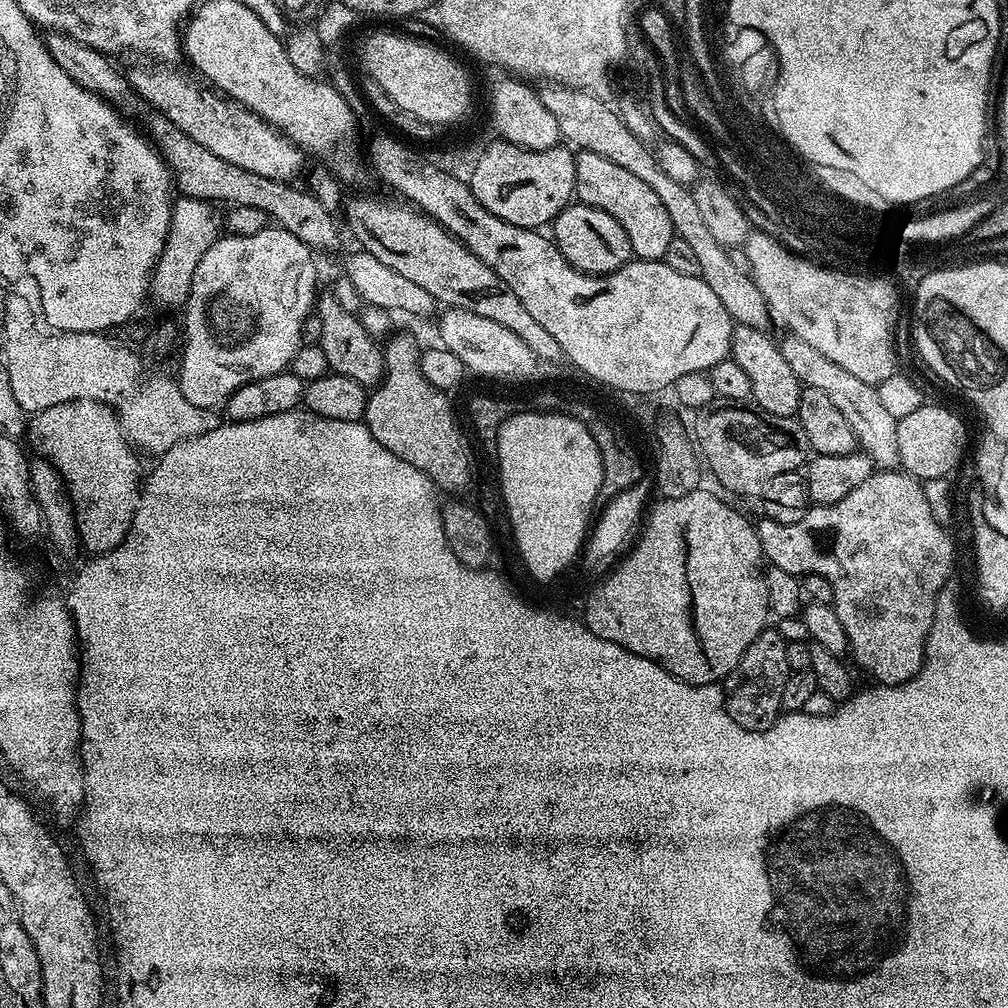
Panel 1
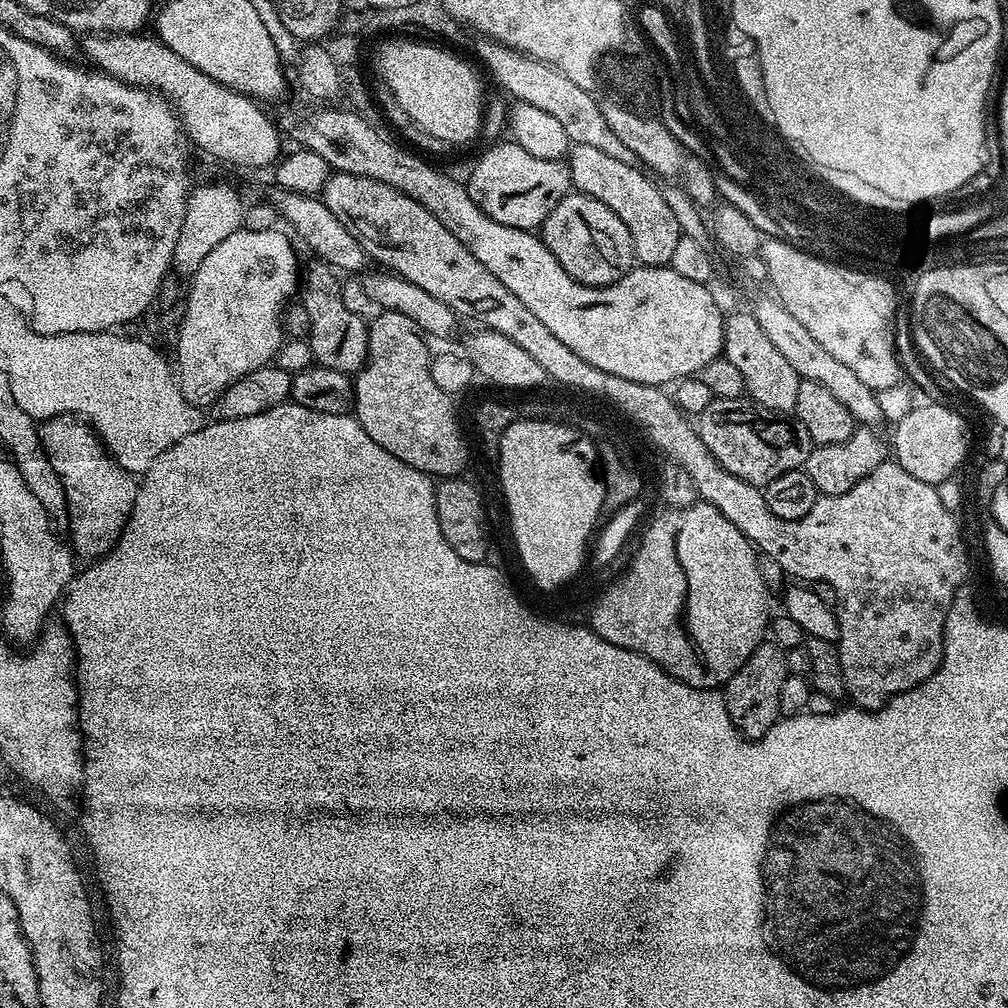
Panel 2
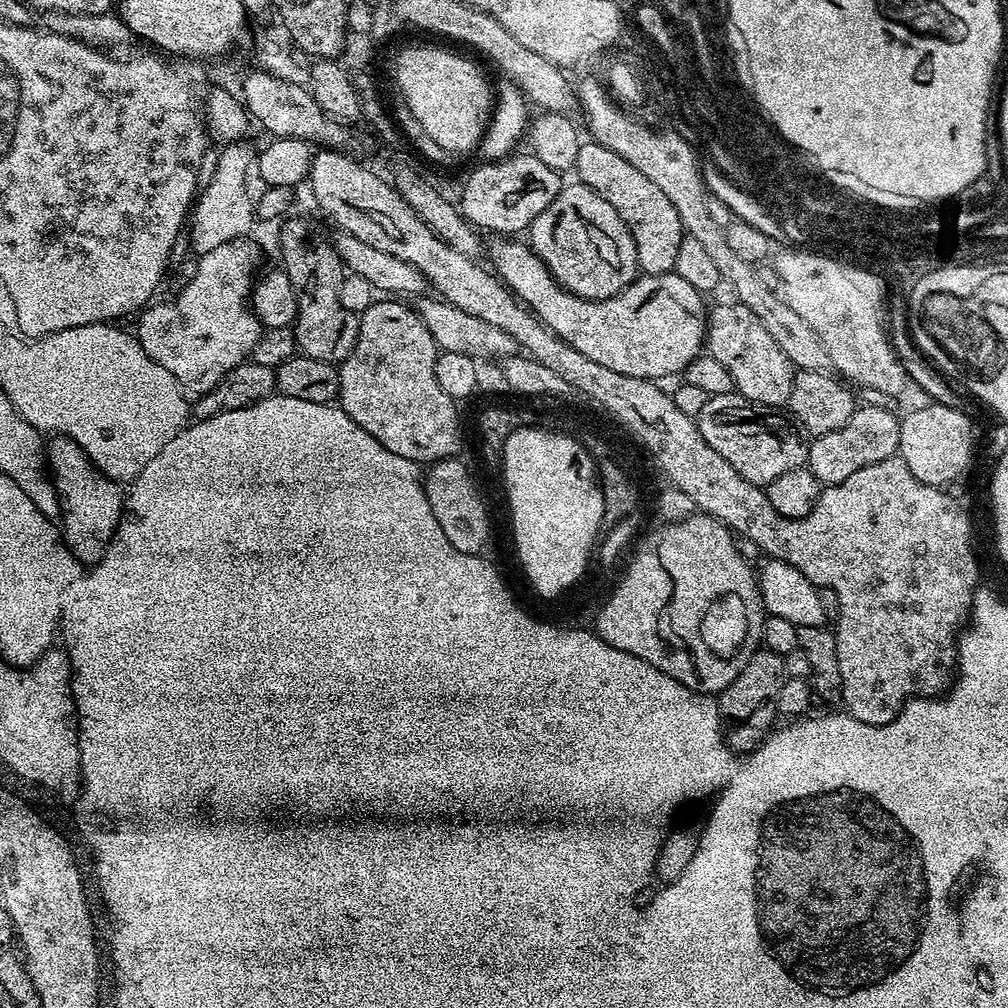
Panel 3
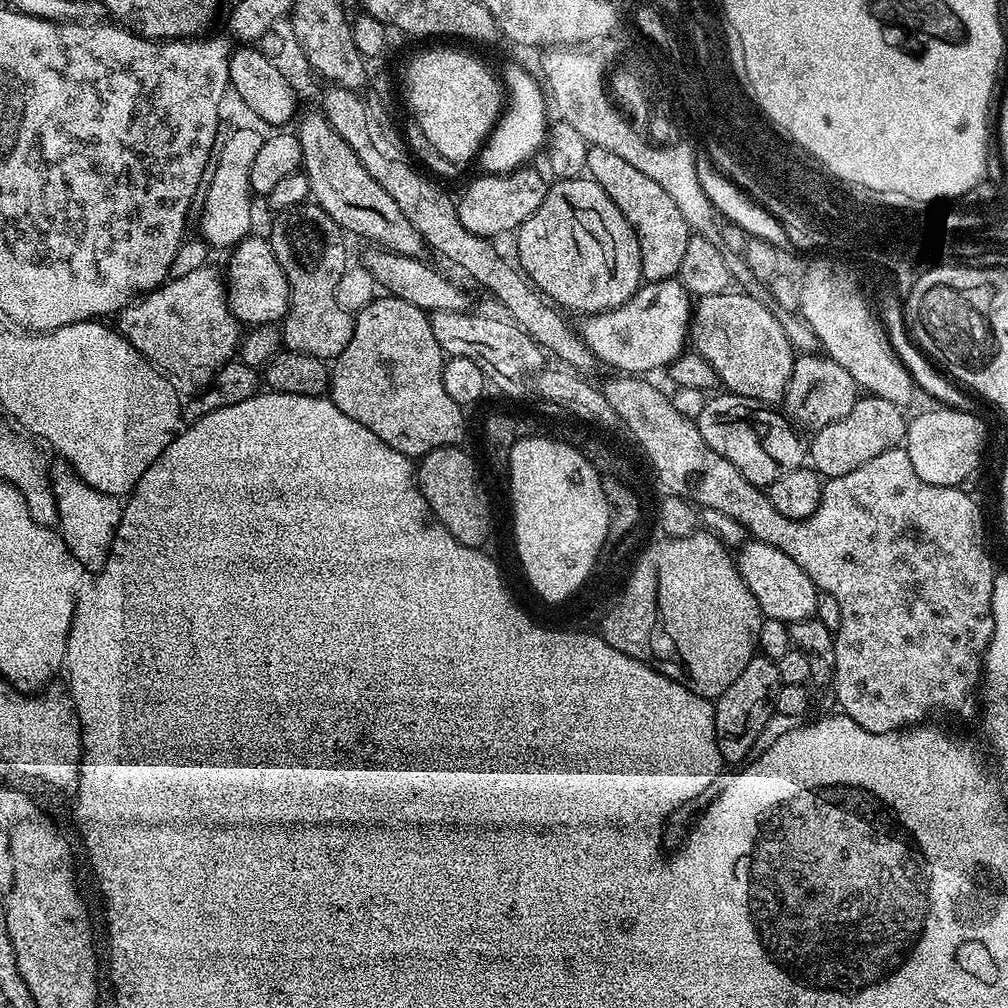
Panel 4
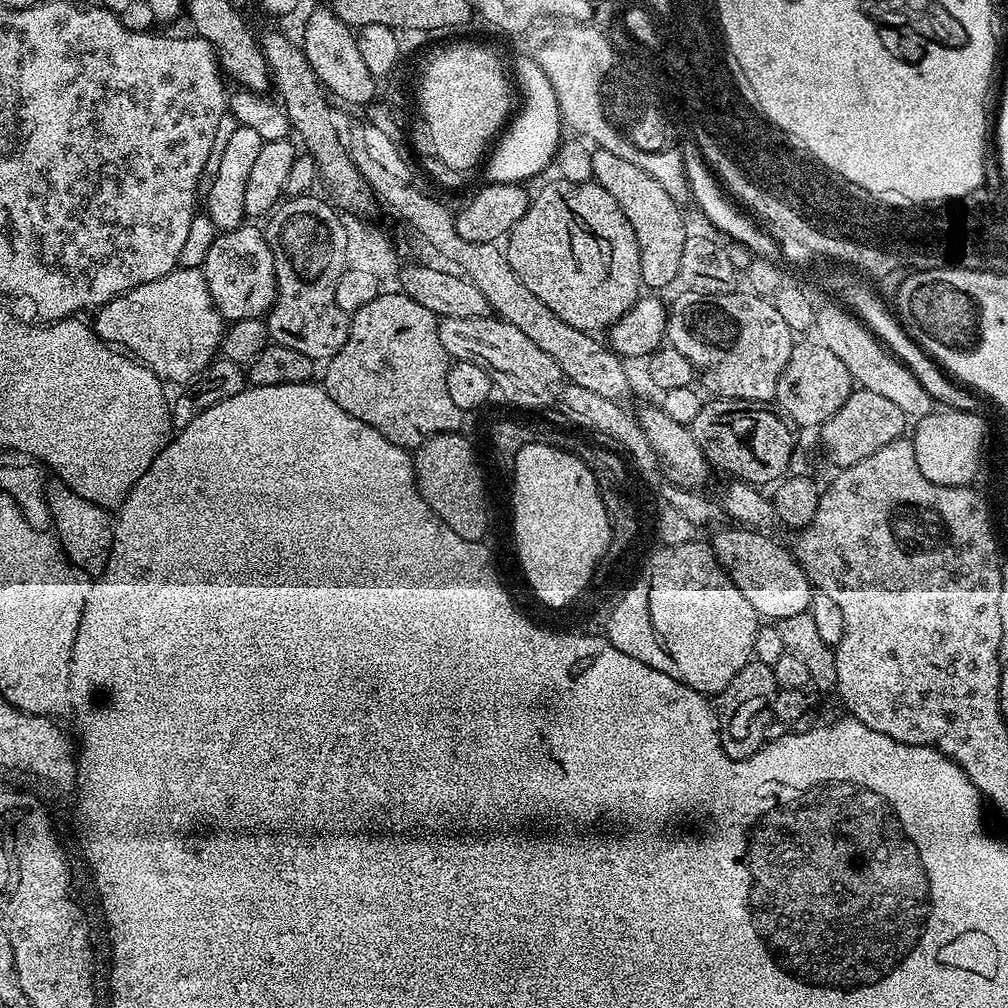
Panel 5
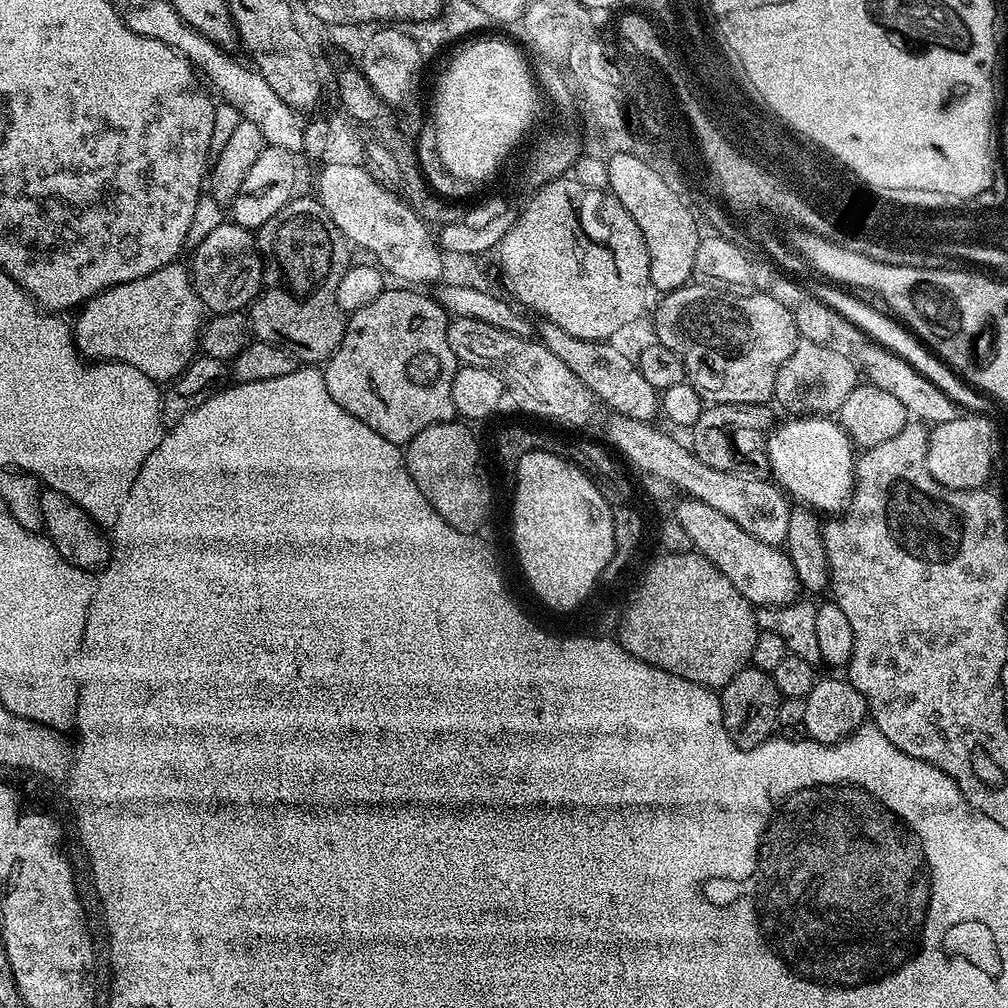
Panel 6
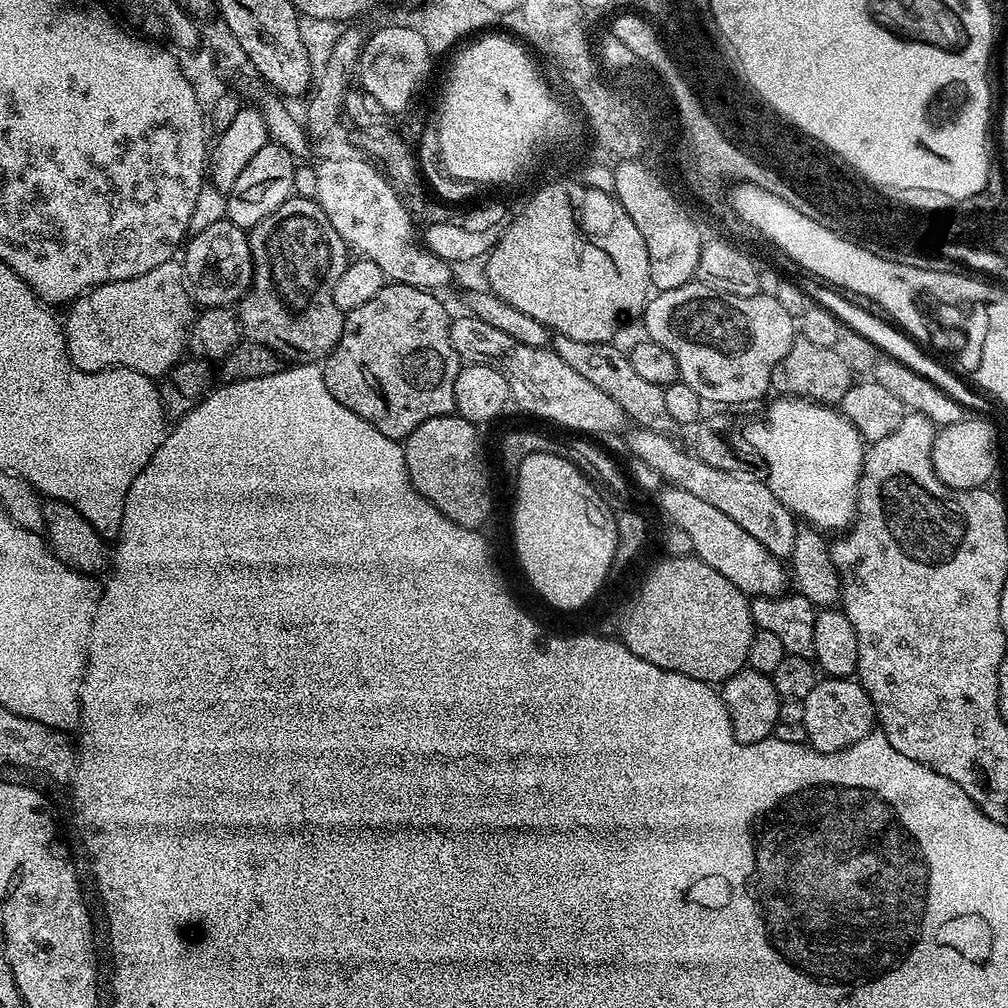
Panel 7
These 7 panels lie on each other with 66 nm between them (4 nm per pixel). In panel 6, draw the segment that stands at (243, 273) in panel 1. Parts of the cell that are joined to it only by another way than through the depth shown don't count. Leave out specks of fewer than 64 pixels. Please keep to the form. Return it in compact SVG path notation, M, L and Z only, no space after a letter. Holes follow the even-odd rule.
M126 282L105 292L93 296L79 309L74 320L74 342L85 357L107 358L112 362L130 364L134 360L141 367L141 372L152 377L153 381L168 380L179 377L184 372L182 362L178 360L178 352L160 352L156 346L156 338L148 330L148 312L150 306L150 290L152 282Z

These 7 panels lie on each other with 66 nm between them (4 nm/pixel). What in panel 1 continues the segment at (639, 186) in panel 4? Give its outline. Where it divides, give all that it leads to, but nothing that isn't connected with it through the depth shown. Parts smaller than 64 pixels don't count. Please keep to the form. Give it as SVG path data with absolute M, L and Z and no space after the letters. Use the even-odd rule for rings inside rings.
M577 151L575 157L575 199L598 210L606 210L606 214L610 214L610 218L614 218L614 222L626 230L626 238L630 238L632 251L639 259L663 260L674 233L670 214L666 214L666 206L662 206L658 194L654 194L654 190L650 190L642 178L634 178L630 170L622 170L622 166L602 158L602 154Z

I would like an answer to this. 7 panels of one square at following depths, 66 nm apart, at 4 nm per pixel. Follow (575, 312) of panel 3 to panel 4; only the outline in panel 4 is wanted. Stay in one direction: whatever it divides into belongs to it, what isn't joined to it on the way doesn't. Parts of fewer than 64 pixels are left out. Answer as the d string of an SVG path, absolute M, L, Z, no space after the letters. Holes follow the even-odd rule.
M679 279L644 282L622 306L609 312L585 315L584 325L579 325L578 331L601 365L609 364L612 370L620 374L652 374L648 372L654 371L655 368L667 369L668 365L673 364L680 357L680 353L685 351L690 340L693 307L690 293Z

